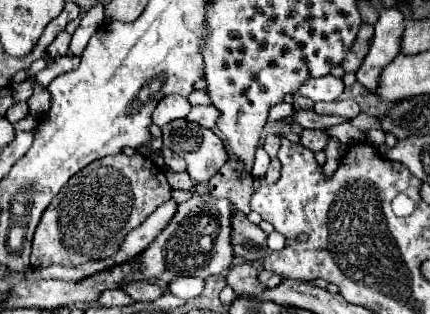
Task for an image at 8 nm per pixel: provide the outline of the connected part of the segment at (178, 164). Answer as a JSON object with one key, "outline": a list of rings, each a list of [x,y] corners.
{"outline":[[[162,146],[160,152],[162,152],[162,158],[164,158],[164,162],[166,162],[168,168],[172,168],[174,172],[184,172],[186,170],[186,162],[178,154],[174,154],[168,146]]]}

